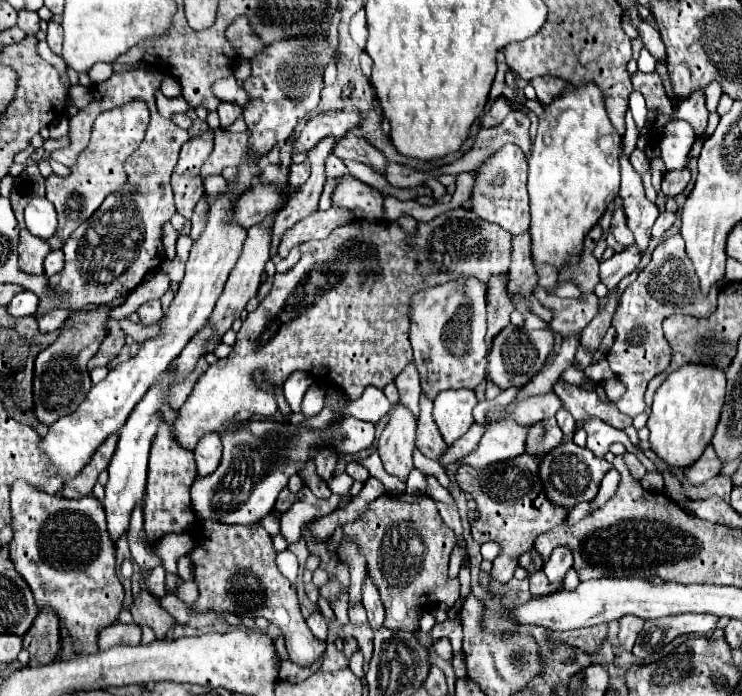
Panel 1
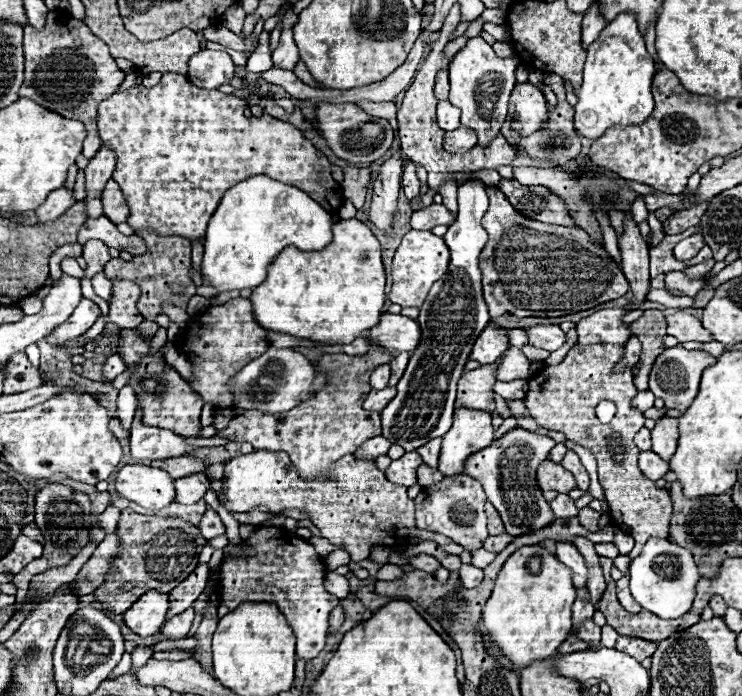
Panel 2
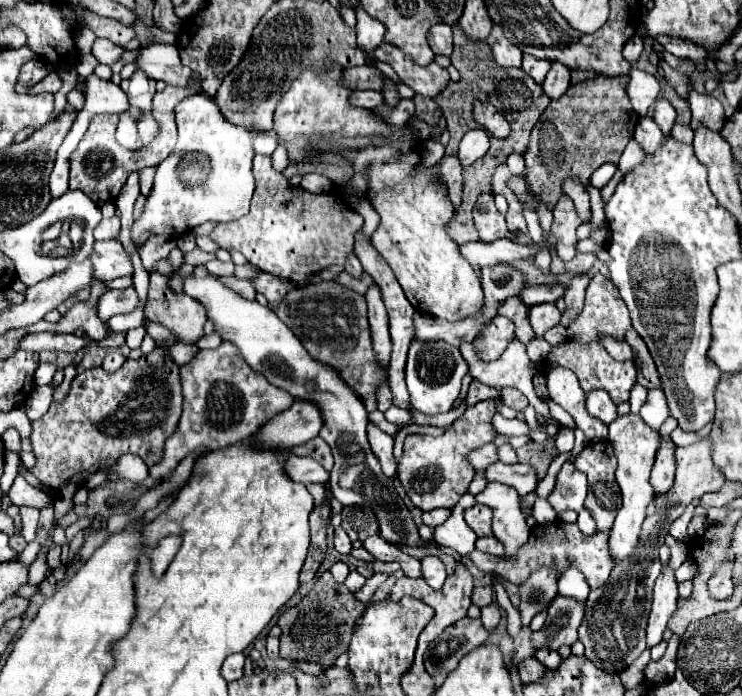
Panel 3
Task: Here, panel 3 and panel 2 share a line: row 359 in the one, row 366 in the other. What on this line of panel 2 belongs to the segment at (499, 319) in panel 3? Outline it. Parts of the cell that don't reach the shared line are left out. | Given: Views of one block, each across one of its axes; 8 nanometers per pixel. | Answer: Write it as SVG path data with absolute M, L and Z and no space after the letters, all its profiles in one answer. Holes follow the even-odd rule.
M504 354L488 366L480 366L476 370L462 374L462 378L458 382L456 406L468 406L468 408L488 410L488 412L492 412L496 408L492 386L496 382L496 368L502 362L502 358L504 358Z

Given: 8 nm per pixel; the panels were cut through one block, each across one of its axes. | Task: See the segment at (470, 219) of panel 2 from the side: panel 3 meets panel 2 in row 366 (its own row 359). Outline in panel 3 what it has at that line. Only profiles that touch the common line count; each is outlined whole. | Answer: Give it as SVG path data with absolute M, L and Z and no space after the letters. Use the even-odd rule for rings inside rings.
M412 342L406 360L406 384L412 408L424 414L448 412L460 398L462 378L468 374L468 364L456 346L444 342Z

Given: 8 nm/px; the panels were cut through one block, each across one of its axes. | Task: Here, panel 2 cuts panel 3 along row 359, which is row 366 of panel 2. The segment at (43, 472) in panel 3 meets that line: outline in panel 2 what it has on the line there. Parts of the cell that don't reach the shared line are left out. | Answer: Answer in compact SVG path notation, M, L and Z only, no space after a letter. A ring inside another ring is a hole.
M122 330L122 350L118 354L124 358L124 362L140 362L136 372L130 376L128 384L134 388L138 402L142 406L142 422L148 426L164 426L166 430L172 430L180 436L198 436L200 434L200 410L204 400L190 388L182 376L168 366L158 354L150 354L150 342L144 342L138 338L134 330Z

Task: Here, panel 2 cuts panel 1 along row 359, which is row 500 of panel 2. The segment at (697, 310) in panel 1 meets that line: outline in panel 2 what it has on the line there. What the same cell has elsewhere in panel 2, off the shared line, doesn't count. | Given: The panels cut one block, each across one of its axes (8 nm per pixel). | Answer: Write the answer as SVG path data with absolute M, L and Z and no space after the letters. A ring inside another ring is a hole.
M590 346L588 350L570 350L568 356L558 366L546 366L538 374L530 378L530 390L524 398L532 418L556 432L564 432L564 436L584 448L588 448L598 462L598 478L604 488L606 502L610 508L612 522L634 536L636 546L628 554L630 558L640 556L640 550L648 538L668 538L670 518L672 518L672 502L670 494L664 488L656 488L656 482L644 478L638 468L640 450L634 446L636 432L644 426L644 416L636 408L632 408L632 398L638 390L632 384L632 370L614 372L614 364L624 356L624 350L616 350L614 346ZM600 400L612 400L618 408L616 416L610 424L602 424L596 418L596 406Z

